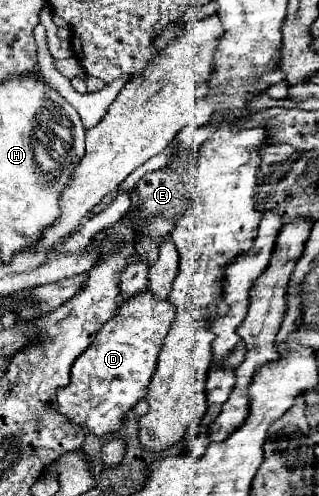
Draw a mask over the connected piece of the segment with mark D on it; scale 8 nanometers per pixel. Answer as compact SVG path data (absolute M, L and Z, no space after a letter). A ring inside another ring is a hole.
M149 291L123 301L115 315L99 329L87 351L73 363L71 383L65 389L59 389L57 397L61 415L97 437L117 433L123 425L123 415L147 395L161 341L169 333L171 321L173 307L169 301L159 301L151 297Z

